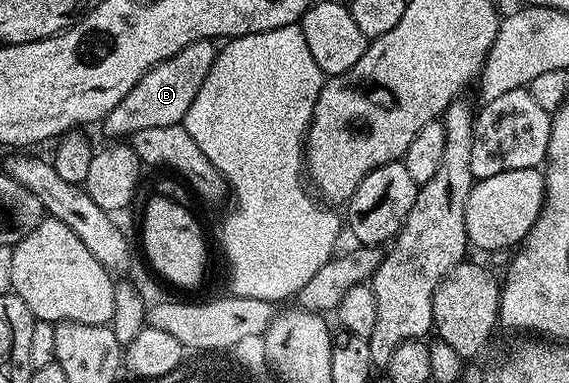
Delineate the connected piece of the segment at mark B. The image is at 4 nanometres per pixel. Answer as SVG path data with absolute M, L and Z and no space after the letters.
M215 40L192 41L170 59L148 69L146 75L138 79L130 95L126 95L126 99L122 99L114 111L104 116L102 128L106 136L112 137L108 139L128 139L146 127L181 124L186 111L190 111L190 103L194 103L194 95L198 95L198 87L202 87L202 83L206 83L206 75L210 75L210 67L214 67L217 52Z

